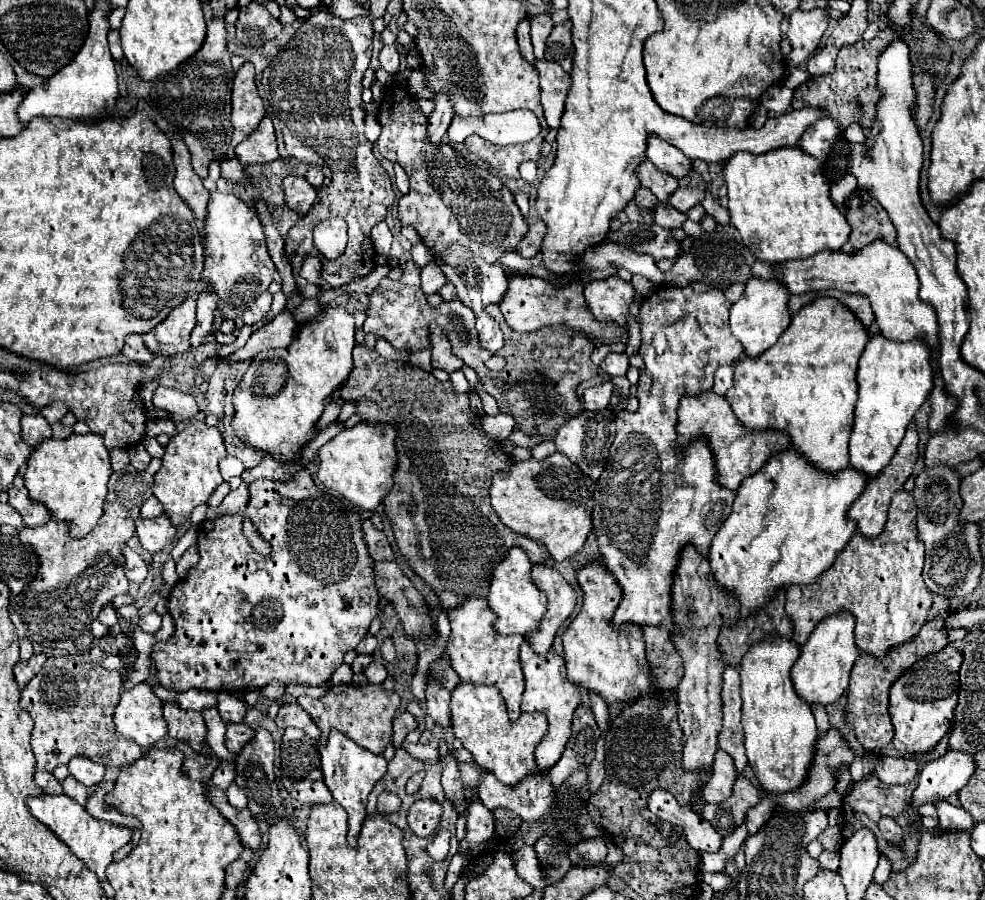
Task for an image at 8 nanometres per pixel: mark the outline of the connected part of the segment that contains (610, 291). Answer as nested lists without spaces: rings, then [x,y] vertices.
[[[618,276],[608,280],[592,280],[584,288],[584,298],[592,316],[598,322],[614,322],[620,328],[628,328],[628,306],[634,302],[634,296],[636,292],[632,284]]]

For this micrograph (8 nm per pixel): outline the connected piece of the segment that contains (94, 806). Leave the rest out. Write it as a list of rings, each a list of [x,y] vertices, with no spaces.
[[[98,787],[88,798],[86,809],[92,817],[118,825],[142,829],[138,819],[133,816],[126,816],[119,810],[109,809],[110,807],[105,804],[105,793],[107,792],[103,788]]]

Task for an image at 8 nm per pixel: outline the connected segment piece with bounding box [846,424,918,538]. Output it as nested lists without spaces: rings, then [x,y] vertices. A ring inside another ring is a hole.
[[[910,424],[910,426],[906,428],[906,436],[902,438],[902,442],[900,442],[896,454],[892,456],[890,464],[888,464],[878,476],[874,476],[874,478],[866,484],[866,488],[862,490],[862,494],[858,496],[858,500],[856,500],[856,502],[848,508],[848,512],[846,512],[848,518],[856,522],[858,530],[860,530],[860,534],[862,534],[864,538],[876,538],[878,532],[882,532],[884,522],[886,522],[886,514],[888,514],[888,506],[890,506],[890,500],[892,500],[892,494],[894,494],[896,490],[902,490],[902,484],[910,478],[910,474],[912,474],[916,462],[918,462],[918,434],[916,434],[916,426]]]

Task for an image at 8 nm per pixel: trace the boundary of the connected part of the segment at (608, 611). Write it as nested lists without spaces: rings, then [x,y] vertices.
[[[600,562],[586,564],[578,570],[576,578],[584,592],[584,602],[580,614],[562,634],[568,678],[574,684],[580,684],[602,696],[606,704],[632,702],[646,696],[648,692],[652,692],[652,674],[646,662],[644,634],[640,628],[634,628],[630,624],[616,626],[612,622],[614,608],[622,598],[620,584]]]

